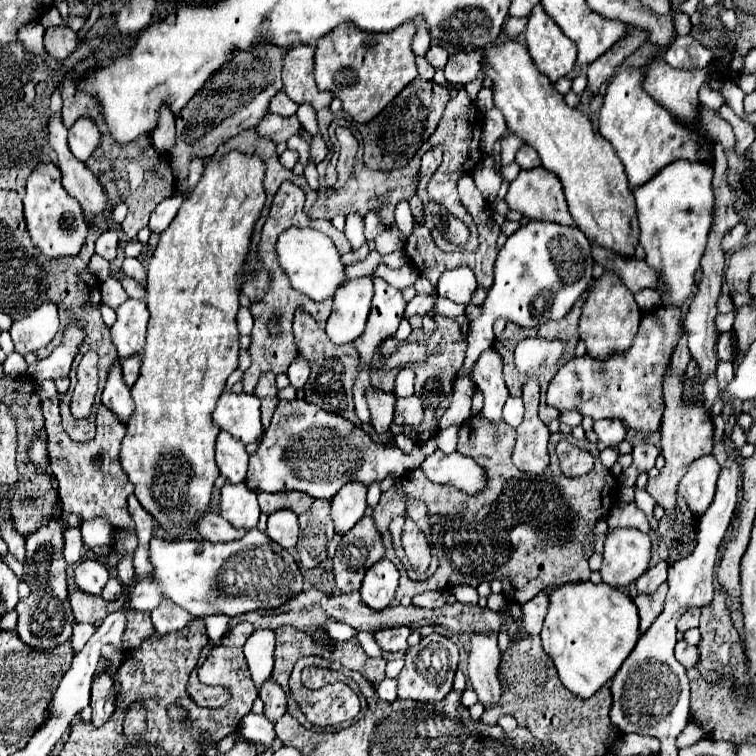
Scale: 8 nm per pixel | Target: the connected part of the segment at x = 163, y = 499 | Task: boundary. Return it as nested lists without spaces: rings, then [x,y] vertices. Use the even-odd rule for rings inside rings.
[[[228,152],[224,154],[218,162],[210,162],[204,166],[204,174],[200,178],[200,182],[196,184],[196,188],[188,194],[188,198],[184,200],[184,204],[180,206],[178,214],[174,216],[174,220],[170,222],[170,226],[166,228],[166,232],[160,234],[158,246],[150,258],[148,264],[148,282],[146,282],[146,304],[150,310],[150,324],[148,324],[148,334],[146,334],[146,346],[144,346],[144,356],[142,356],[142,368],[140,368],[140,376],[136,380],[136,384],[132,386],[132,400],[134,400],[134,412],[126,422],[126,436],[122,440],[122,450],[120,450],[120,464],[122,470],[126,472],[126,476],[130,478],[130,482],[134,484],[134,494],[138,498],[138,502],[156,518],[156,522],[172,536],[178,538],[186,532],[192,532],[192,524],[196,524],[198,516],[202,516],[206,512],[206,508],[210,506],[210,494],[212,494],[212,486],[214,480],[218,478],[218,466],[214,462],[214,442],[216,436],[220,432],[220,428],[212,422],[212,412],[216,408],[218,396],[224,392],[226,386],[226,378],[236,370],[238,366],[238,328],[236,328],[236,312],[240,308],[240,292],[242,292],[242,282],[244,278],[254,278],[256,272],[254,270],[246,270],[246,258],[250,252],[250,242],[252,242],[252,230],[256,220],[260,218],[260,212],[264,208],[266,202],[266,194],[264,194],[264,174],[266,174],[266,166],[262,162],[262,158],[258,154],[242,154],[242,152]]]

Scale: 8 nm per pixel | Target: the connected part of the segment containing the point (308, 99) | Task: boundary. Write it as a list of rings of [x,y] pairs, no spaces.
[[[298,44],[292,50],[288,50],[284,68],[282,68],[282,82],[284,92],[296,102],[296,104],[310,104],[316,112],[320,108],[330,106],[332,94],[320,92],[314,82],[314,48],[308,44]]]

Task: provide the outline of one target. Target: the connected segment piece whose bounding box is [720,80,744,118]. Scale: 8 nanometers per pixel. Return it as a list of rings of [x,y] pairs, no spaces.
[[[726,80],[724,84],[722,84],[722,98],[724,98],[724,102],[742,118],[744,116],[744,108],[742,108],[742,100],[744,100],[744,92],[734,84],[734,82],[730,82],[730,80]]]

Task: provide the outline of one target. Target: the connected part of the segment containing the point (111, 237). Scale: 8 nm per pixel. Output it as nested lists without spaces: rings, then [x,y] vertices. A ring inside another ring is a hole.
[[[106,230],[102,238],[96,240],[96,254],[104,256],[106,260],[114,260],[118,250],[118,234],[114,230]]]

